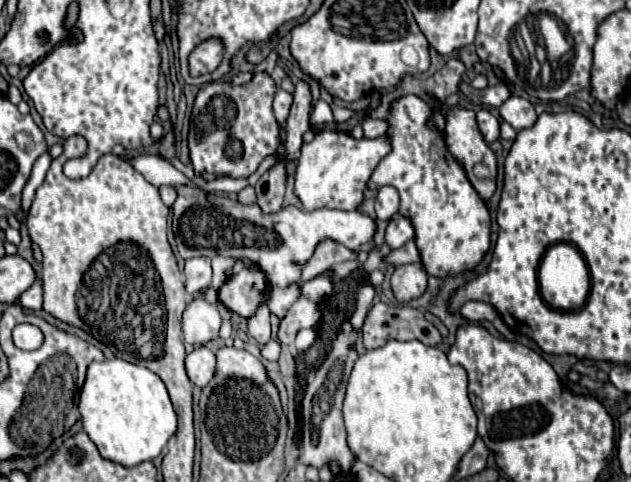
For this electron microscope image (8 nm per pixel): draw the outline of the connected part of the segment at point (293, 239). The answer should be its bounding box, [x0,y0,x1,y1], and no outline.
[173,187,377,285]

